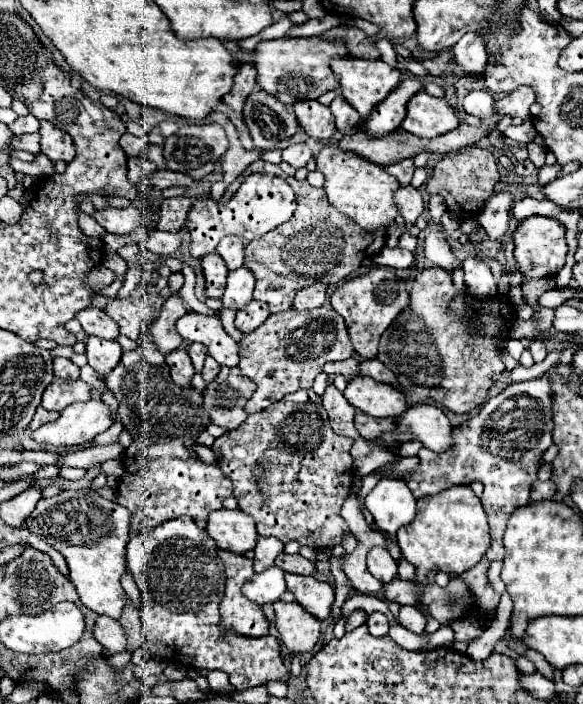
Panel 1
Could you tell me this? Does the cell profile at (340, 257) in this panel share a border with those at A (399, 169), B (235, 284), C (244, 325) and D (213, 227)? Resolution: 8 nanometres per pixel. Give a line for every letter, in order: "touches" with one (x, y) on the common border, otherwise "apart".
A: apart
B: touches (254, 279)
C: touches (264, 302)
D: touches (282, 223)

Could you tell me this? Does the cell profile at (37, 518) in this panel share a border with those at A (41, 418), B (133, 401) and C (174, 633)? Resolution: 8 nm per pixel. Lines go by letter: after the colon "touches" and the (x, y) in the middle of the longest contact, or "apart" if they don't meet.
A: apart
B: touches (130, 516)
C: touches (125, 551)

